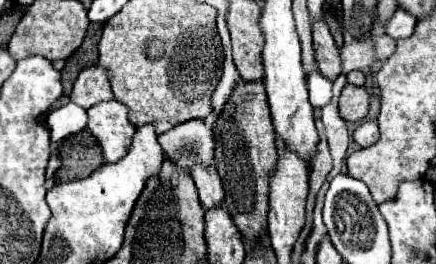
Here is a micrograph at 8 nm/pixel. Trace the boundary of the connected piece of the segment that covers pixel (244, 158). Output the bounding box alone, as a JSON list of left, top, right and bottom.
[212,81,276,241]

